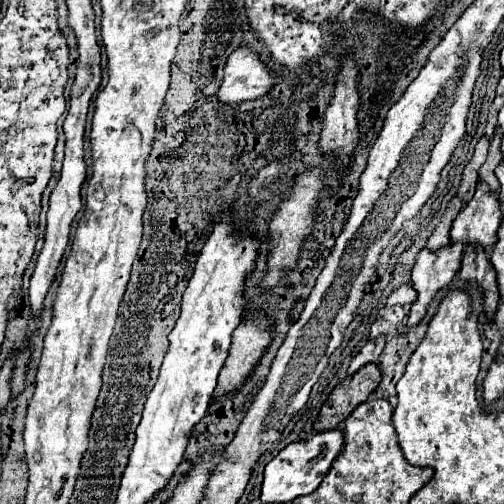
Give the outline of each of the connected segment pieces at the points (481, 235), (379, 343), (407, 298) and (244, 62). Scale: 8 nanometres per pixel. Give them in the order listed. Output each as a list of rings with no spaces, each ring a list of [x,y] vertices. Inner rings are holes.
[[[478,182],[474,198],[462,208],[452,224],[450,242],[474,244],[490,252],[496,244],[496,230],[500,226],[500,220],[502,210],[496,196],[488,190],[484,182]]]
[[[378,336],[374,342],[366,342],[366,346],[358,352],[356,358],[352,358],[350,368],[348,368],[348,376],[354,376],[362,366],[370,364],[370,362],[378,362],[378,356],[382,354],[386,344],[386,336]]]
[[[404,284],[400,288],[396,288],[390,298],[386,300],[388,306],[406,306],[406,304],[412,304],[416,300],[416,290],[412,288],[412,284]]]
[[[238,48],[230,54],[224,66],[222,84],[216,92],[216,98],[224,106],[236,106],[244,100],[264,96],[276,82],[278,78],[270,74],[254,50]]]

